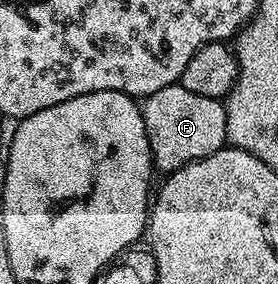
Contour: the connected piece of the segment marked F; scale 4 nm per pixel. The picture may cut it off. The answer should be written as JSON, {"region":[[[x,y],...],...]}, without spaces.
{"region":[[[178,83],[168,85],[141,100],[144,129],[154,158],[154,170],[169,173],[200,161],[227,146],[226,105],[221,99],[200,97]]]}

